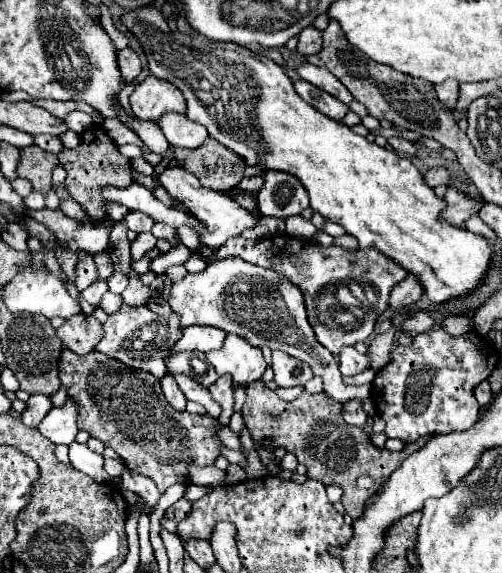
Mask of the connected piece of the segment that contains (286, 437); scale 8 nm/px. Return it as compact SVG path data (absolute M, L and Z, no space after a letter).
M261 380L245 386L247 398L243 404L243 420L255 444L263 444L271 440L275 448L285 448L295 454L297 462L307 468L307 476L323 482L325 486L337 484L343 488L343 506L351 518L359 518L363 514L363 504L369 496L387 482L387 478L401 466L401 454L379 450L373 446L369 436L343 422L341 404L329 398L325 392L309 394L303 392L299 398L285 402L273 390L269 390Z

